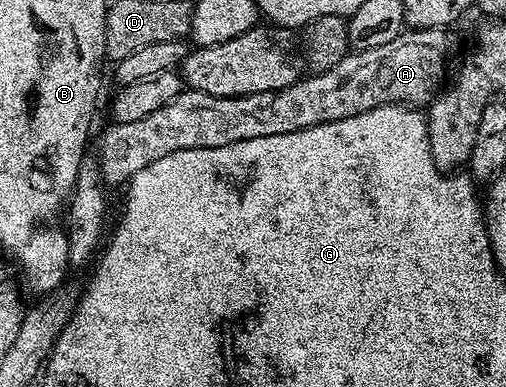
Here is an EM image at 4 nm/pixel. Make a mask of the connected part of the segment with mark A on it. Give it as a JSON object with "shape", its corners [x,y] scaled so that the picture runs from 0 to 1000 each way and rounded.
{"shape":[[[808,75],[773,111],[757,111],[757,121],[708,127],[692,132],[662,173],[644,189],[619,189],[597,196],[575,225],[559,225],[551,235],[512,235],[486,251],[427,251],[401,235],[368,227],[330,276],[314,276],[314,287],[298,287],[283,307],[267,307],[267,318],[223,318],[200,354],[188,403],[200,419],[200,455],[209,481],[245,481],[283,432],[306,421],[306,411],[322,411],[322,401],[338,401],[356,385],[415,385],[417,380],[449,380],[472,370],[480,359],[512,359],[512,349],[567,349],[575,339],[599,339],[607,328],[623,328],[648,313],[676,313],[688,302],[709,297],[717,287],[733,287],[751,271],[783,271],[806,266],[816,276],[840,276],[864,251],[874,227],[872,137],[887,127],[887,96],[879,75]]]}

